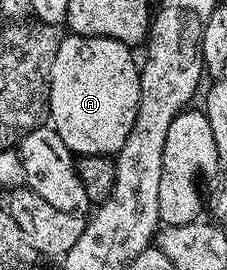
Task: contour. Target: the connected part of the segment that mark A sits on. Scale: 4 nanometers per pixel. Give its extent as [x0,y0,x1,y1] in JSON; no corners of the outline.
[48,35,140,155]

